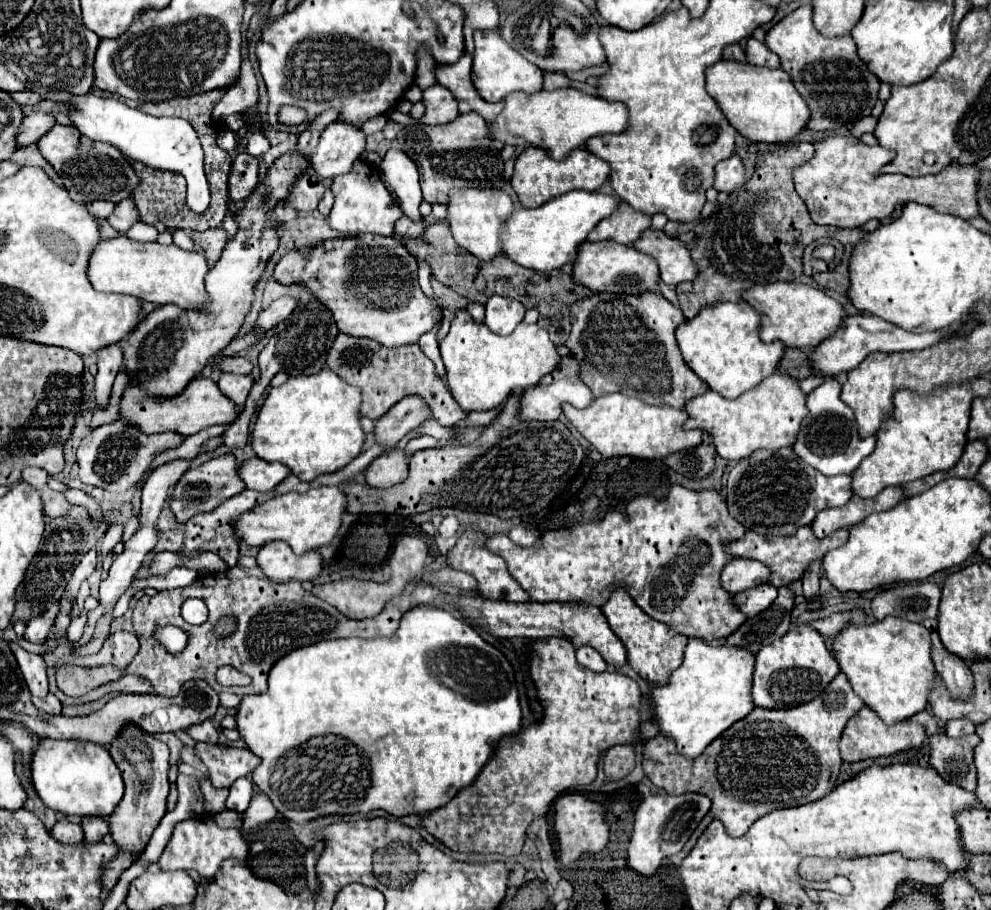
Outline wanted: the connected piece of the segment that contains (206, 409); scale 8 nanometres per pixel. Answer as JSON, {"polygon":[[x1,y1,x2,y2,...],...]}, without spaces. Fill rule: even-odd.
{"polygon":[[201,375,191,379,191,383,179,395,173,395,167,399,153,397,147,391,143,391,143,387,139,387,137,383,129,383,119,401,119,419,123,419,127,425,137,427,145,435,173,431,183,437,189,437,211,425,233,423,235,417,237,417,235,403,227,399,211,379]]}

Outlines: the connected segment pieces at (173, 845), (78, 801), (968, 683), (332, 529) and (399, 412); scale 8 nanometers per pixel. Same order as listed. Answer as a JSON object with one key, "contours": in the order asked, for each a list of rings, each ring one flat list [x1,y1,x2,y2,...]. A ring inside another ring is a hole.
{"contours":[[[197,817,197,819,187,819,187,821,181,821,175,825,173,835,159,859,159,865,163,871,195,869,201,877,211,879,225,859,237,859,237,861,245,863,247,849,249,847,243,841,239,829,223,829,213,819]],[[41,739,31,761,33,785,45,807,65,815,109,817,123,797,123,779,103,745,87,741]],[[927,619,921,625,925,625,931,631,931,643,933,643,931,657,933,657,937,673,947,683,947,689,955,697,963,697,963,699,969,697,971,689,973,689,973,677,971,677,967,663,943,647,943,643,937,635,937,619]],[[323,485,317,489,309,489,305,493,289,491,283,495,275,495,273,499,263,501,255,505,251,511,243,513,235,521,235,535,251,547,263,547,265,543,281,539,287,541,297,555,301,555,331,543,337,529,341,527,345,507,347,499,339,487]],[[405,397,377,419,373,429,375,443,393,449,401,437,427,419,431,419,427,403,421,397]]]}

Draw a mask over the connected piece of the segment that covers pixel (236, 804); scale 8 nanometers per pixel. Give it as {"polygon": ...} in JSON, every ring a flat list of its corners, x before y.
{"polygon":[[247,777,237,779,237,781,229,787,229,797,227,797,227,801,225,801,227,809,237,811,237,813,245,813,247,807,249,807,251,795,253,795,251,787,253,787,253,785,251,785,251,781,249,781]]}

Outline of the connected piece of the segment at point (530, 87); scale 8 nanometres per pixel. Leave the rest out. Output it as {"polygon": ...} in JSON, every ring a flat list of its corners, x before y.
{"polygon":[[475,31,475,51,473,51,473,69,471,69,471,81,475,89,479,91,479,97,483,97,489,103,503,101,503,97,511,91,523,91,523,93,535,93,543,85,543,71,529,63,523,55,513,51,497,31]]}

